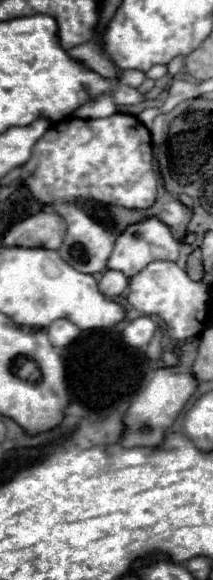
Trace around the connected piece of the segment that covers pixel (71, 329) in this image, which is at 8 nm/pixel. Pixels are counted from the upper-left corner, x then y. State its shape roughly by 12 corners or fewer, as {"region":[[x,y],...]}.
{"region":[[56,320],[48,338],[56,348],[68,346],[78,328],[70,320]]}

